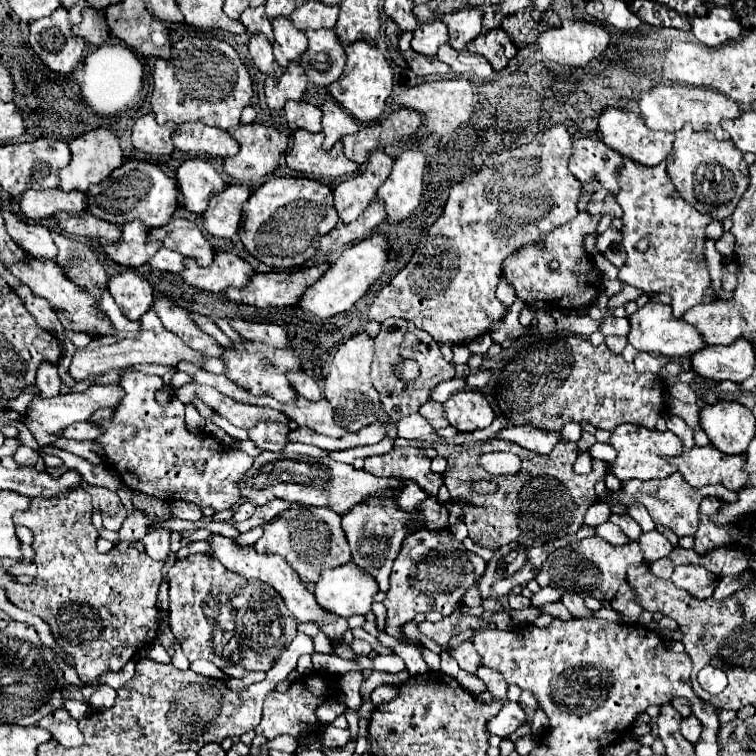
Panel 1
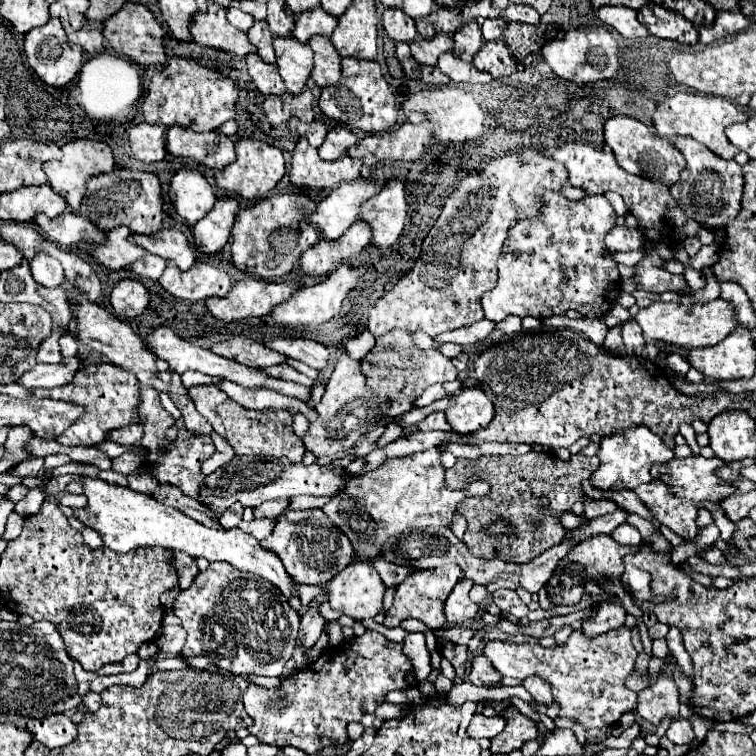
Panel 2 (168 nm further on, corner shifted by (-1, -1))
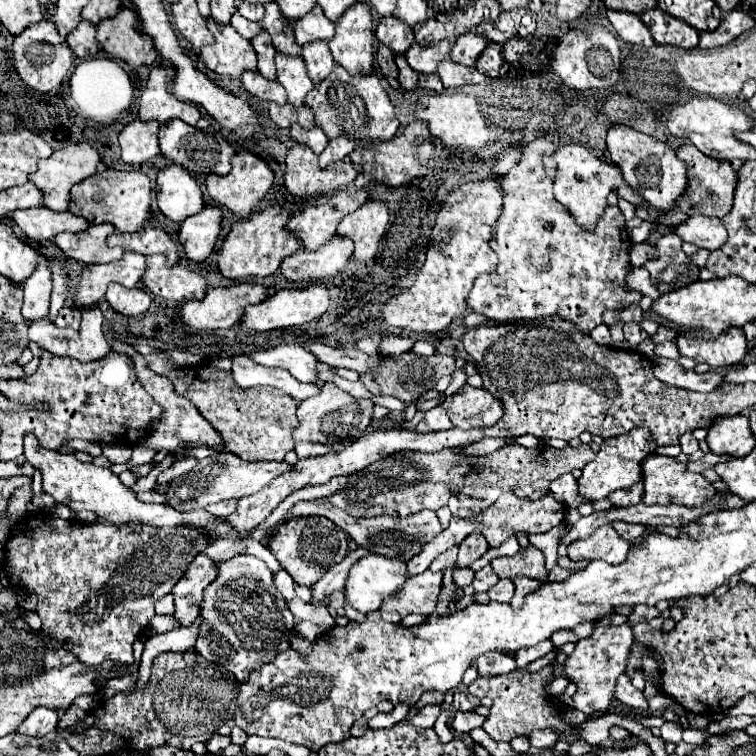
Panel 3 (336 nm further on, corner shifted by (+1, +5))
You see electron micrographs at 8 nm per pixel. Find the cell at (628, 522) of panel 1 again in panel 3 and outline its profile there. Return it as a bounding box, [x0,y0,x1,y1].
[551,473,589,507]

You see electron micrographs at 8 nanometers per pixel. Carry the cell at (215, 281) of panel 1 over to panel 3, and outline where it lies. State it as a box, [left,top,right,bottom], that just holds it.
[143,255,209,301]

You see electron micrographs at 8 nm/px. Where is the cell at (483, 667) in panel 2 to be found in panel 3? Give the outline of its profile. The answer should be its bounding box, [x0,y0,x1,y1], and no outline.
[467,667,567,741]

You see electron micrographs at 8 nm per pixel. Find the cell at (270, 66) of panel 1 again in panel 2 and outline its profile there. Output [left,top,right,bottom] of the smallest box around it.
[247,53,283,95]

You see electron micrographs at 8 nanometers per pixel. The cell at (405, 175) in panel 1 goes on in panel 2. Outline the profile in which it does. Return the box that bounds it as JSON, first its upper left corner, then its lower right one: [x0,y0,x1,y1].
[357,177,407,247]

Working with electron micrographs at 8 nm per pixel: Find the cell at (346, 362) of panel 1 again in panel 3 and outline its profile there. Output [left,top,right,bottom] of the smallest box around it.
[293,381,375,443]

